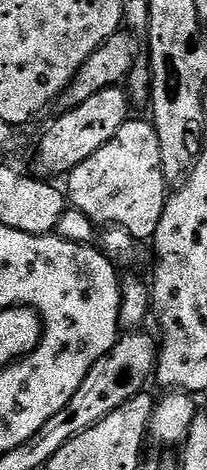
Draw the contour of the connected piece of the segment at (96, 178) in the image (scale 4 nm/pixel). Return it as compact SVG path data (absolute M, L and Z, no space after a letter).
M130 119L115 131L115 139L111 143L103 143L91 159L83 159L79 167L75 167L67 175L67 201L85 217L105 225L101 227L116 227L125 229L135 240L145 243L153 238L159 227L159 219L163 219L165 202L167 200L167 186L163 175L163 155L159 155L159 135L155 131L152 120L136 121Z

